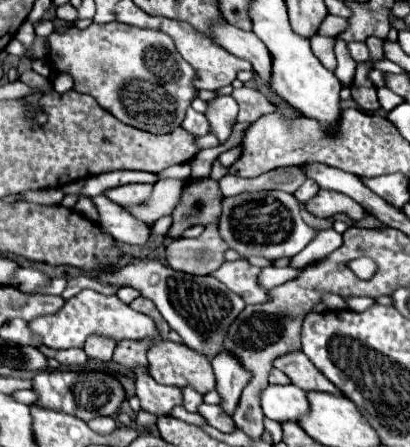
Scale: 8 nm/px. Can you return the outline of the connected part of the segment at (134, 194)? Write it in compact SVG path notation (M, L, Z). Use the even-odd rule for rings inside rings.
M126 184L122 188L112 188L106 192L110 200L114 200L120 206L130 206L130 204L146 204L152 192L152 184Z

